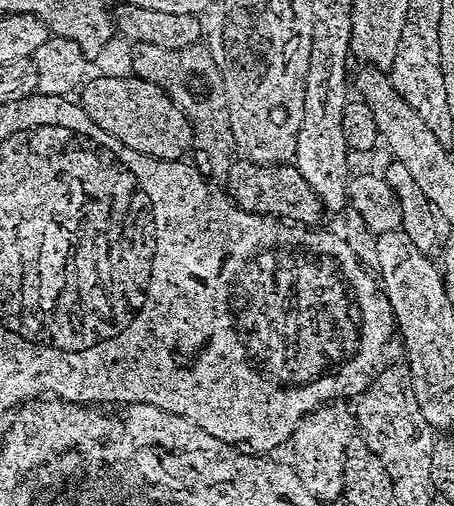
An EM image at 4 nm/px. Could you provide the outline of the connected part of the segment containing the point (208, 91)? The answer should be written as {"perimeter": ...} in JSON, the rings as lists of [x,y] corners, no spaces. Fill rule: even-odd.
{"perimeter":[[[135,43],[131,65],[136,78],[156,83],[165,96],[189,118],[189,125],[193,129],[192,166],[206,177],[224,177],[235,161],[235,144],[231,133],[227,89],[208,46],[162,49],[159,45]]]}

